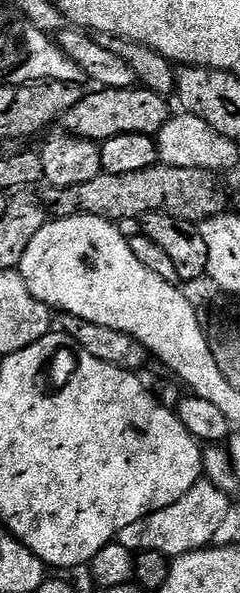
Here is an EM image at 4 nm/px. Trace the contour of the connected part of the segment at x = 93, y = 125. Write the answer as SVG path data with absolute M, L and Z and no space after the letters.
M102 88L88 93L77 105L61 119L68 135L84 138L86 142L102 144L113 140L113 136L122 134L158 135L159 130L173 116L173 110L167 107L168 99L146 88L130 90L105 90Z

